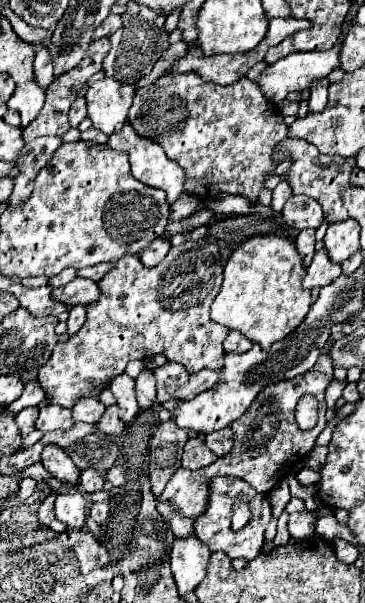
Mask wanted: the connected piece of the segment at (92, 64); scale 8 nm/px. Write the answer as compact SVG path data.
M101 38L101 40L95 40L93 44L89 44L89 50L85 54L85 58L81 60L81 64L73 70L69 70L69 74L63 74L61 78L53 80L53 84L47 88L47 100L45 100L45 106L43 110L39 112L39 116L23 130L23 140L25 142L31 142L39 136L63 136L71 126L69 126L69 120L67 120L67 112L69 112L69 106L71 102L77 98L81 86L95 74L101 70L101 64L103 64L103 58L107 56L109 52L109 38Z

